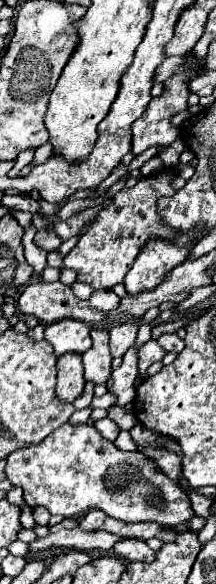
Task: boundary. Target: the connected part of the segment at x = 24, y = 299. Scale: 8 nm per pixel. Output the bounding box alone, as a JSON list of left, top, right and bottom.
[17,282,103,326]

